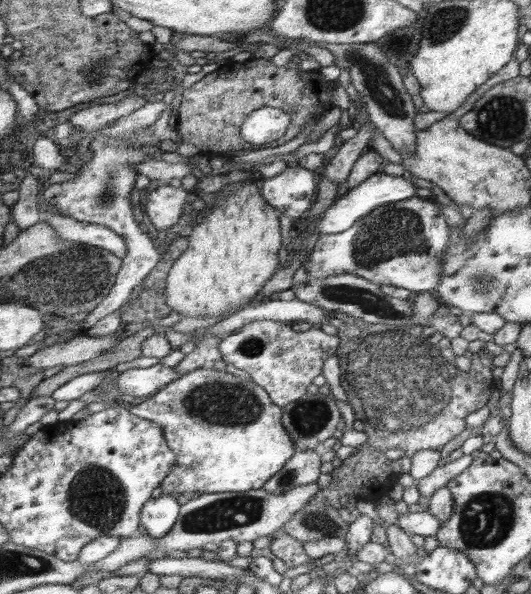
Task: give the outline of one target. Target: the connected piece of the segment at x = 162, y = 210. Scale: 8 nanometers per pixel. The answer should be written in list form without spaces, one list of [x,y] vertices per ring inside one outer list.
[[[170,184],[158,185],[149,192],[145,213],[157,231],[169,230],[171,226],[177,226],[190,194],[185,188]]]

